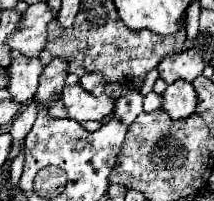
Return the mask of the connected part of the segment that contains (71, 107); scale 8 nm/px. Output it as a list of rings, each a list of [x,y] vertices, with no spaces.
[[[66,85],[62,91],[62,103],[66,107],[66,113],[70,119],[76,119],[78,123],[82,121],[102,121],[106,115],[112,113],[114,109],[114,99],[102,93],[100,97],[94,97],[86,93],[80,85]]]

